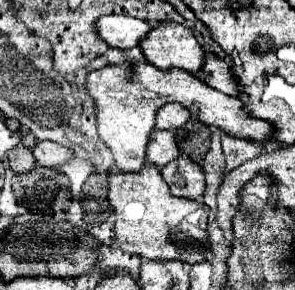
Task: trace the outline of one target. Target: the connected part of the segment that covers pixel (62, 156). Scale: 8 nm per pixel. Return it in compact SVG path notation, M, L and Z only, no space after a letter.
M36 142L32 152L34 152L36 162L40 166L46 166L46 168L62 166L64 162L74 158L74 152L70 148L64 148L60 144L56 144L56 142Z

